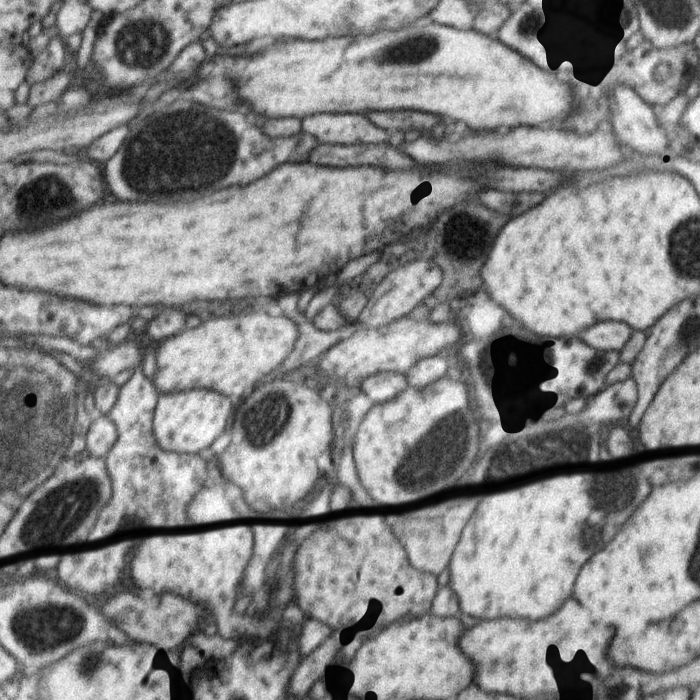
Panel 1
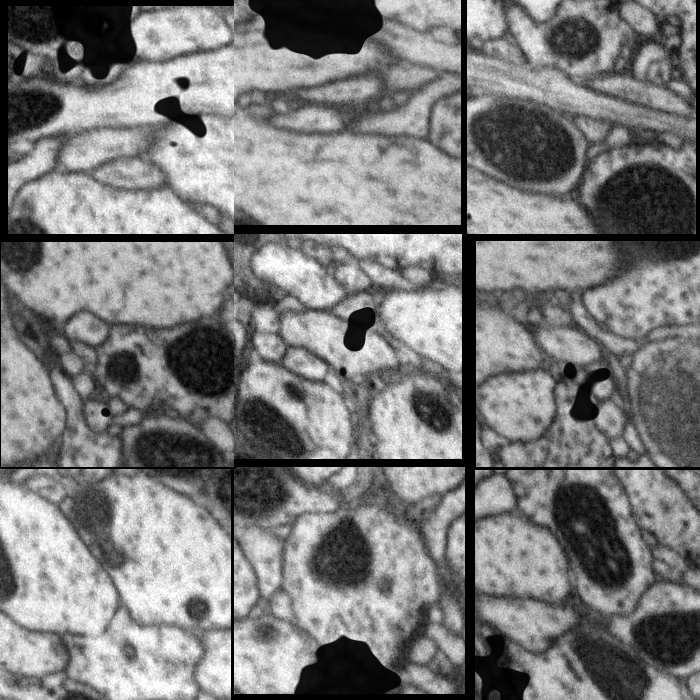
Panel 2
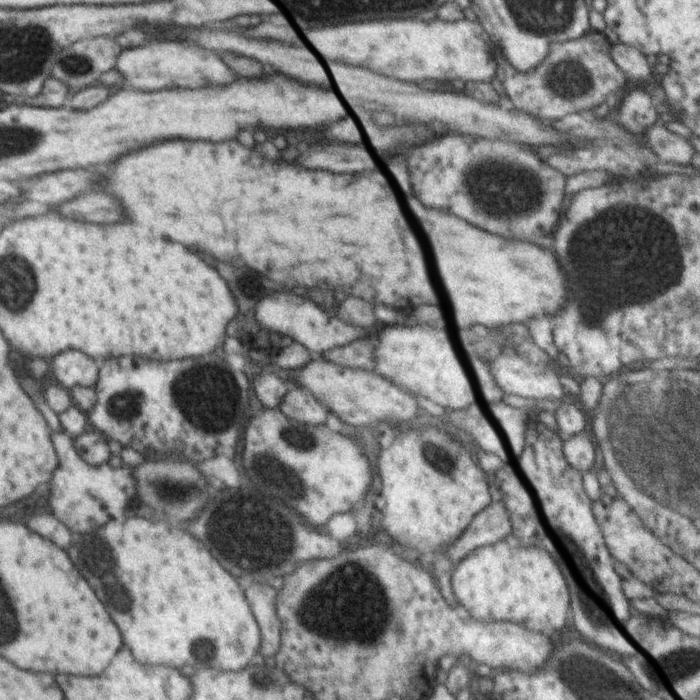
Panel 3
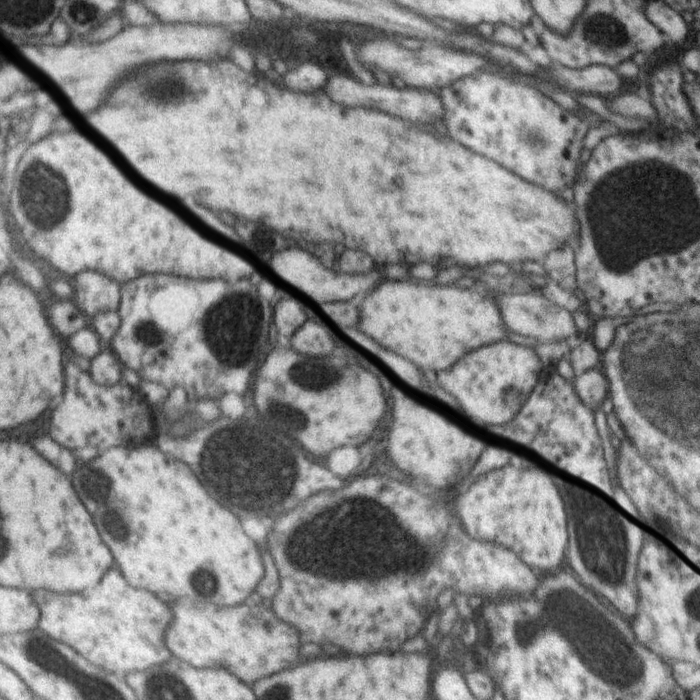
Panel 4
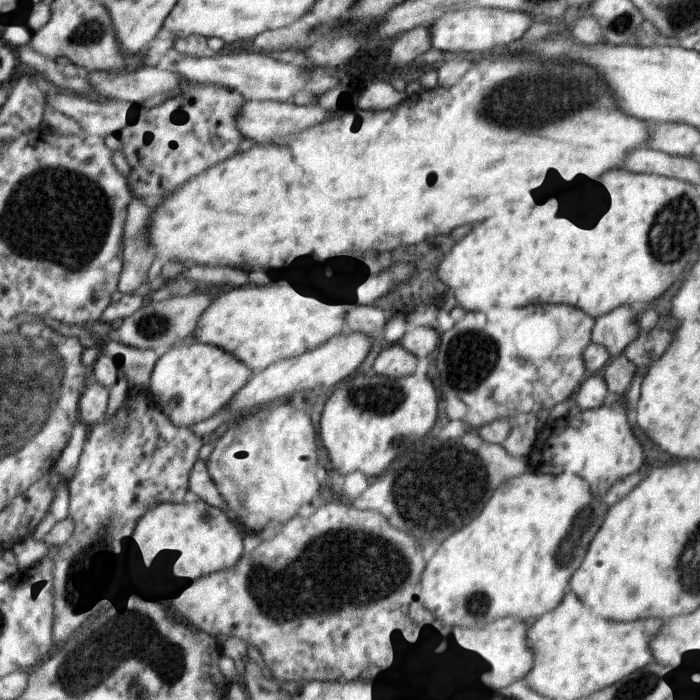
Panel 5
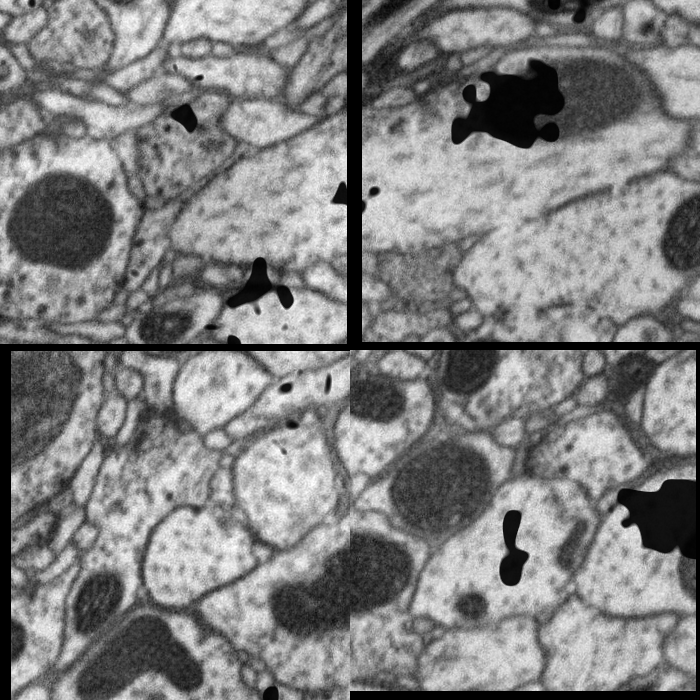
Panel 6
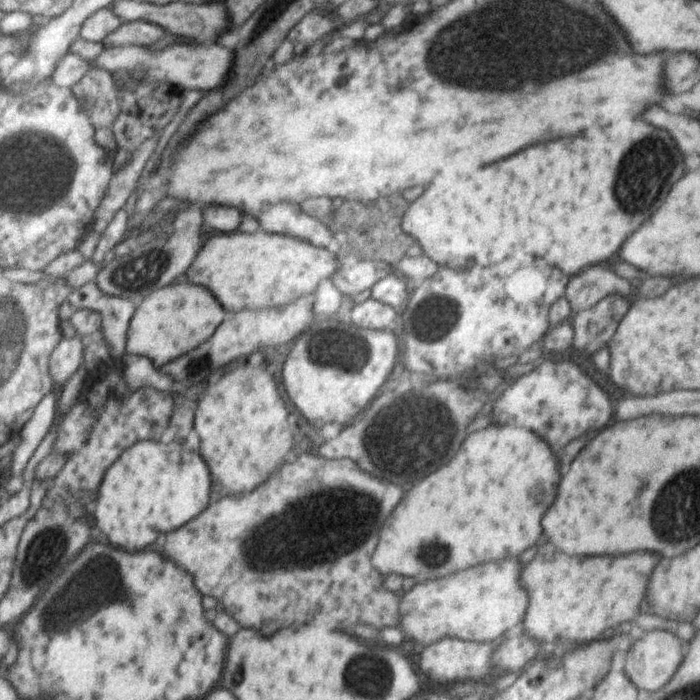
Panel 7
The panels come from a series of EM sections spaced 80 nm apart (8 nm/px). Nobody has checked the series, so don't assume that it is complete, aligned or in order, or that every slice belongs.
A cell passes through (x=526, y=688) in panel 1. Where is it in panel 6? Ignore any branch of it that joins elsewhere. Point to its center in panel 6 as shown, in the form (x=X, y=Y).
(x=587, y=656)

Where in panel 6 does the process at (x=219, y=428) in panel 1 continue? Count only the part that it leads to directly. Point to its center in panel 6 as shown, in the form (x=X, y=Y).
(x=209, y=390)

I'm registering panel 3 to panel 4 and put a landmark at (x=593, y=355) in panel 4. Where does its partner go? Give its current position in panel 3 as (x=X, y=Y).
(x=579, y=416)

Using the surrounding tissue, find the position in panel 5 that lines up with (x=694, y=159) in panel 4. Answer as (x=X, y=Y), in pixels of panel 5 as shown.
(x=7, y=162)

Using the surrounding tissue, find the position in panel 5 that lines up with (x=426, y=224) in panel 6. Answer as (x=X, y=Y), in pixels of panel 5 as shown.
(x=405, y=220)

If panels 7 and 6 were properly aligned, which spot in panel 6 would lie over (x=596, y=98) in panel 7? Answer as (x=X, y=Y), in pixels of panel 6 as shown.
(x=644, y=151)

